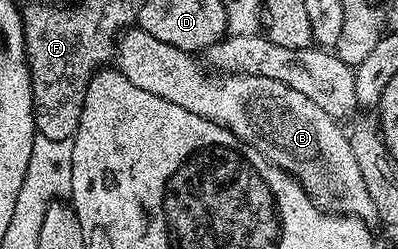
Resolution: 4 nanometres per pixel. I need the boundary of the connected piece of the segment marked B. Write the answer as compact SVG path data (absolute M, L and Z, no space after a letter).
M139 27L130 28L120 34L119 49L125 53L133 49L133 61L120 62L119 68L131 83L135 83L135 87L139 87L139 91L151 91L151 95L159 95L175 103L175 107L183 107L183 111L191 111L203 119L219 123L224 129L230 129L239 140L246 141L248 145L259 150L269 160L270 165L282 169L284 173L290 173L305 188L305 194L318 209L359 217L366 223L377 217L375 203L371 203L371 195L367 195L363 175L355 164L355 154L351 151L346 130L337 126L340 125L338 118L327 115L327 111L323 111L319 103L307 99L307 95L295 91L295 87L287 87L287 83L279 83L279 79L267 79L263 75L210 71L204 64L201 66L197 62L198 58L194 54L179 51L179 47L171 47L155 39L155 35L147 35L147 31Z

